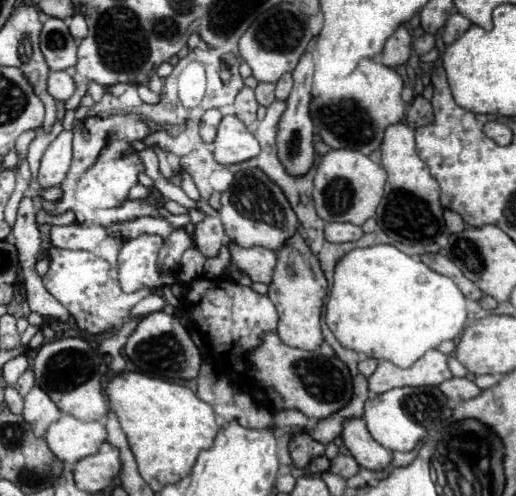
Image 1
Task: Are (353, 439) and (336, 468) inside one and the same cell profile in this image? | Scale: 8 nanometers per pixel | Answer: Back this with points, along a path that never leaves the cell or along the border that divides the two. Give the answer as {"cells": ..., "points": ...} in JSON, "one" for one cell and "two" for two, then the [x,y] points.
{"cells":"two","points":[[348,454],[353,456],[353,458],[357,461],[357,464],[360,467]]}

